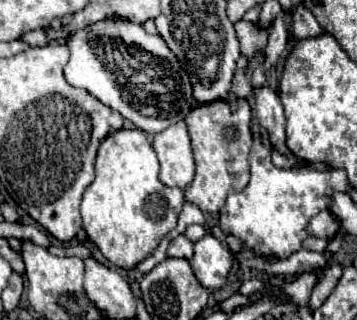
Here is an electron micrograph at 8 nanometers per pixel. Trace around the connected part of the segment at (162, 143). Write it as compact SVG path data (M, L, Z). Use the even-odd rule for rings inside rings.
M176 122L174 126L158 132L152 146L160 160L160 180L166 186L186 190L194 178L194 158L186 122Z

